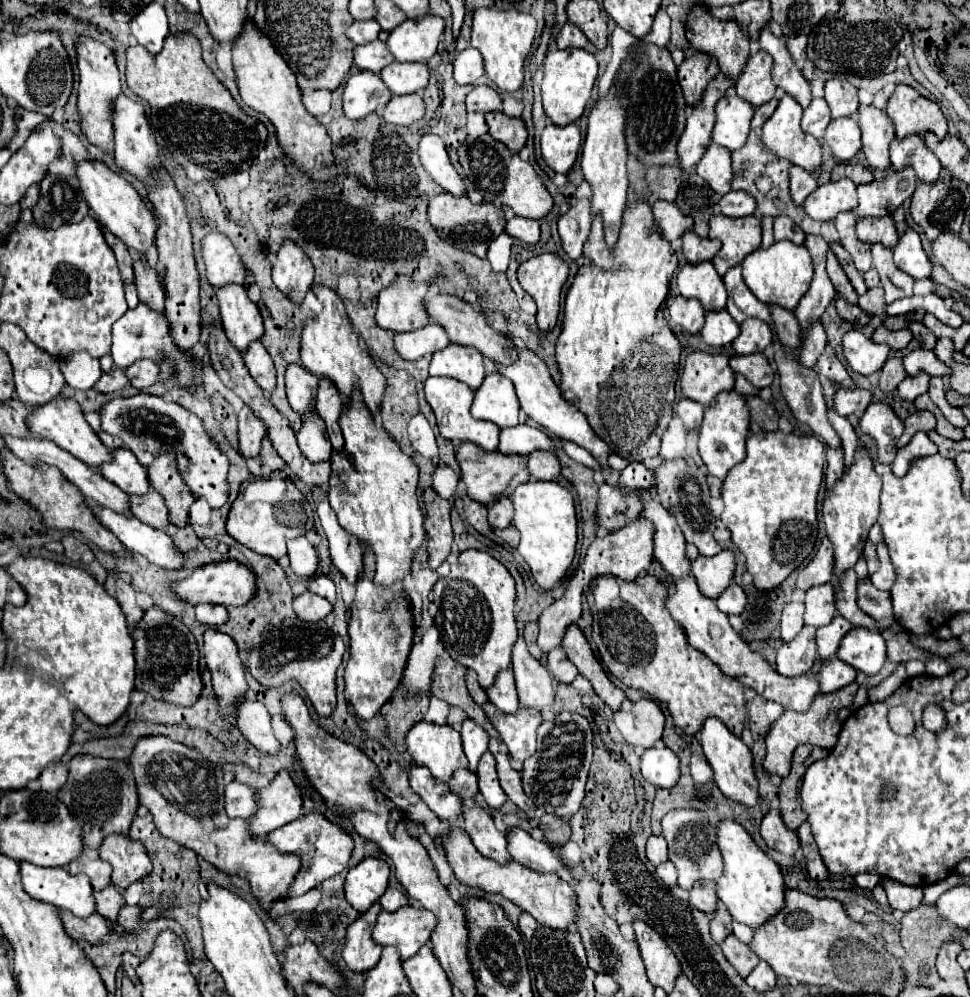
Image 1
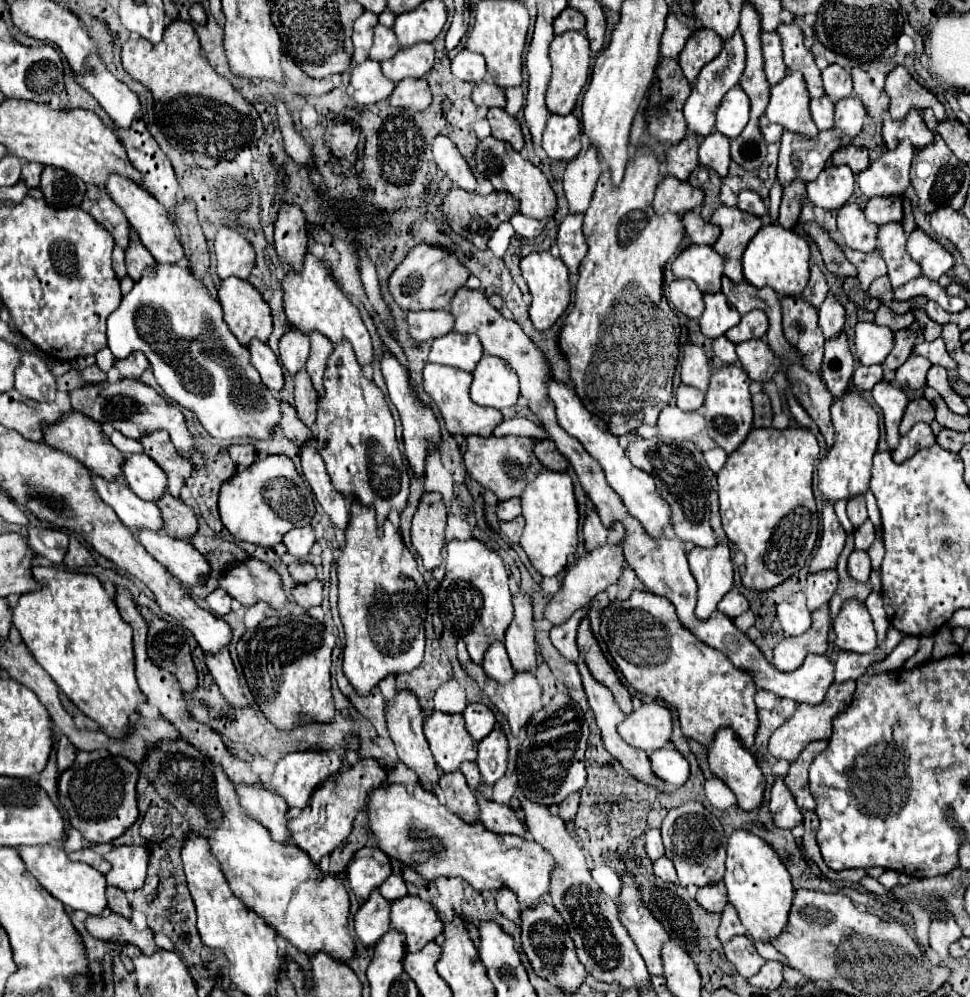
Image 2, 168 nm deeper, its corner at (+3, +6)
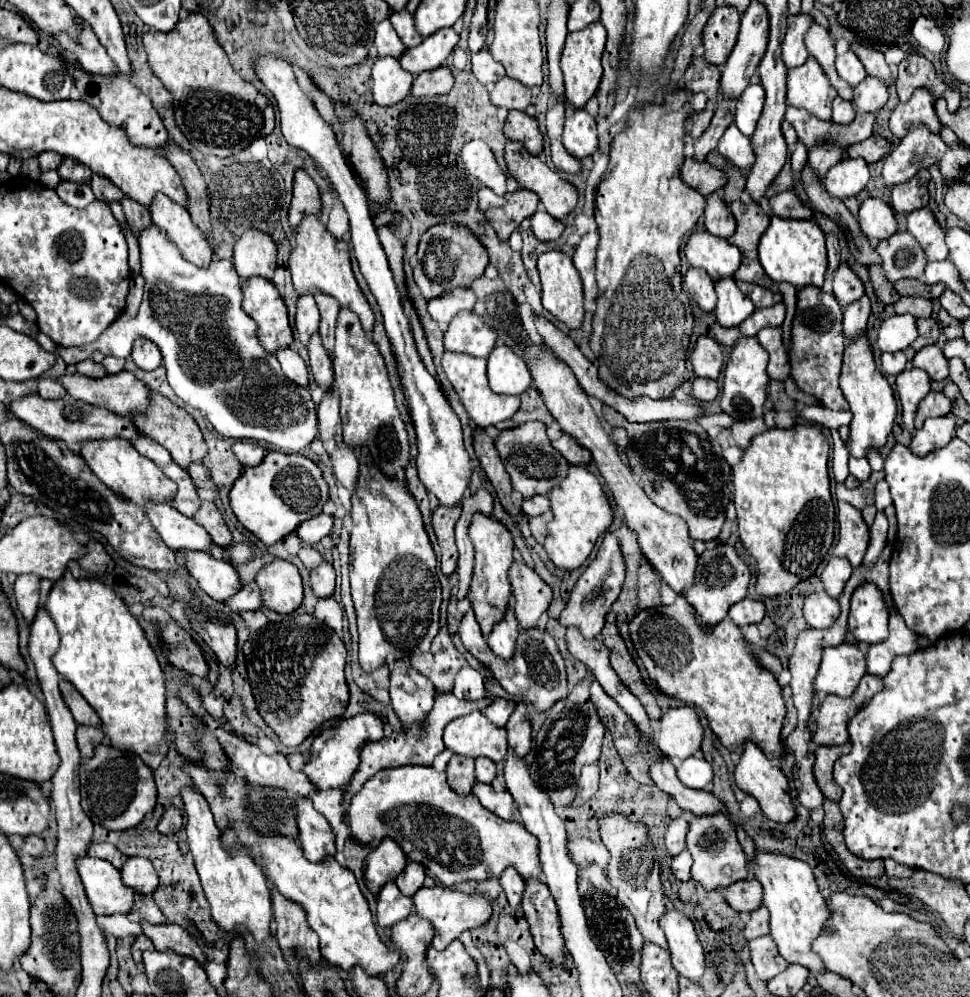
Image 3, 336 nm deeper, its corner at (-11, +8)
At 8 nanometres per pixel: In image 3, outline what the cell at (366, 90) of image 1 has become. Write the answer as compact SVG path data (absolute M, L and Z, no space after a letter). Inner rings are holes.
M380 57L372 65L372 95L374 101L382 107L396 105L402 101L412 87L412 75L408 75L398 59L394 57Z

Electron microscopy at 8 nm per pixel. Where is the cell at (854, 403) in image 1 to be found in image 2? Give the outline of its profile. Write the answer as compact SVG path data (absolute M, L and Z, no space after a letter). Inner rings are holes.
M858 365L856 371L854 371L854 387L862 393L872 391L872 387L882 379L882 375L884 375L882 365L872 365L872 367Z

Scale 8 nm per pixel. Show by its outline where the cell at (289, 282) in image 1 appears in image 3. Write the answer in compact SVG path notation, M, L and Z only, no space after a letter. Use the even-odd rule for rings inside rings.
M302 169L296 171L294 175L294 195L292 195L292 203L290 203L290 211L288 211L288 223L292 229L296 229L300 225L300 221L308 215L316 215L320 217L320 193L316 183L310 179L310 175Z

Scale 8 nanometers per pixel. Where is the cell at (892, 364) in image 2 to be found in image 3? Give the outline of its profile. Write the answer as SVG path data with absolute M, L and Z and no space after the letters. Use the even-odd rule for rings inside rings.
M932 317L930 319L918 319L916 325L918 325L918 337L912 343L912 349L914 351L920 351L922 347L936 343L938 333L940 333L940 327L938 327L938 321L936 319L932 319Z

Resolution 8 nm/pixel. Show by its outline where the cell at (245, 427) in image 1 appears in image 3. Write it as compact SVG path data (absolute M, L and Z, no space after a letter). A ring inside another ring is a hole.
M238 441L234 443L234 455L244 467L254 467L264 459L264 449L256 441Z

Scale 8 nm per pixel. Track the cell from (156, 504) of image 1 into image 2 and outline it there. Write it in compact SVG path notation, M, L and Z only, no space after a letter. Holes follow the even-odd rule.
M164 493L164 497L160 497L156 505L164 517L164 533L174 539L190 541L192 535L198 531L198 517L194 509L182 499L170 497L170 493Z

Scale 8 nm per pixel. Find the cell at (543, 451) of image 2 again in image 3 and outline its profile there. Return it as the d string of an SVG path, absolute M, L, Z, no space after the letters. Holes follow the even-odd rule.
M562 435L560 439L556 439L556 441L552 441L552 447L556 449L556 451L560 451L560 455L570 463L570 465L586 465L586 463L590 463L590 451L588 449L584 449L582 445L578 445L578 441L576 439L572 439L570 435Z

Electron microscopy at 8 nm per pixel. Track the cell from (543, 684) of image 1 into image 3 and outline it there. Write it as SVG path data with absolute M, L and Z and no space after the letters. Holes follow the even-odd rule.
M514 563L510 571L512 593L516 599L516 619L522 631L538 629L538 619L552 601L552 589L526 565Z

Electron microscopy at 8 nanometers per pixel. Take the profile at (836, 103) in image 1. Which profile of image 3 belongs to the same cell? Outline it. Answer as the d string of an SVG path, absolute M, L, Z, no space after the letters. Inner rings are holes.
M846 51L844 55L838 55L838 57L836 57L836 69L838 69L838 75L840 75L850 87L856 87L856 85L862 83L864 77L866 77L864 65L860 63L860 59L858 59L852 51Z

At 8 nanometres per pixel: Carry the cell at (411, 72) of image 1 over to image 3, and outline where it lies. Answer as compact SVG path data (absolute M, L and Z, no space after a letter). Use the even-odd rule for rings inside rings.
M440 29L432 33L432 37L426 37L418 47L406 49L400 57L400 65L404 71L418 77L424 71L438 69L446 63L448 55L454 51L454 45L458 43L458 33L450 29Z

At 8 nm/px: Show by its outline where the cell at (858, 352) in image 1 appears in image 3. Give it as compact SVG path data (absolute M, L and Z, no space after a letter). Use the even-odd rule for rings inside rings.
M894 315L880 325L878 347L884 353L904 351L916 337L916 319L912 319L912 315Z

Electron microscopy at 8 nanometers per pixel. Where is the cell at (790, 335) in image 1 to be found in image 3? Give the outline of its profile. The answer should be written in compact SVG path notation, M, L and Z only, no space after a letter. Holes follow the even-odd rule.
M804 287L798 291L798 309L792 323L792 377L798 387L822 401L828 409L848 409L848 401L840 395L838 375L844 359L842 337L842 309L832 293L818 287Z

